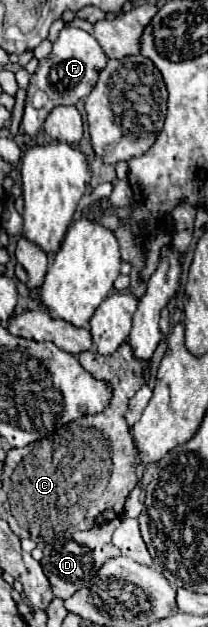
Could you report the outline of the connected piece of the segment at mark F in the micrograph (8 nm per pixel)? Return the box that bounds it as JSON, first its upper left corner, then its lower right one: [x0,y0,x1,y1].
[21,28,107,136]

